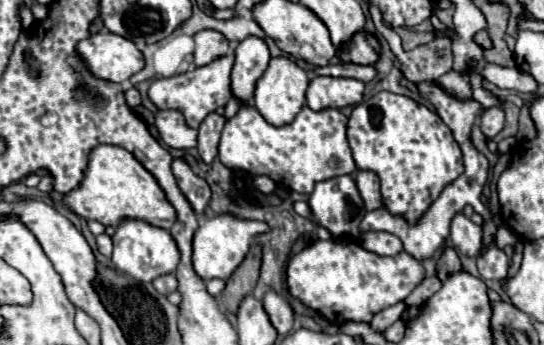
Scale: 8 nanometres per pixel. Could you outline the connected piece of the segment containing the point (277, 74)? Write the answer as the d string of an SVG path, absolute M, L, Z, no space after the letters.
M287 56L271 58L267 70L263 72L263 76L255 84L253 106L259 110L259 114L269 124L275 124L275 126L289 124L295 118L295 112L299 112L299 108L303 108L303 104L305 104L307 86L309 86L307 72L301 66L297 66L291 58L287 58Z

